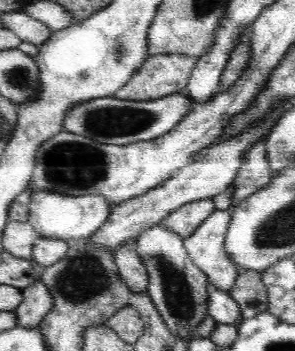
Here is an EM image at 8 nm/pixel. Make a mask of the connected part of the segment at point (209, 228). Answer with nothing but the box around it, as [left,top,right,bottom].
[183,209,239,293]

